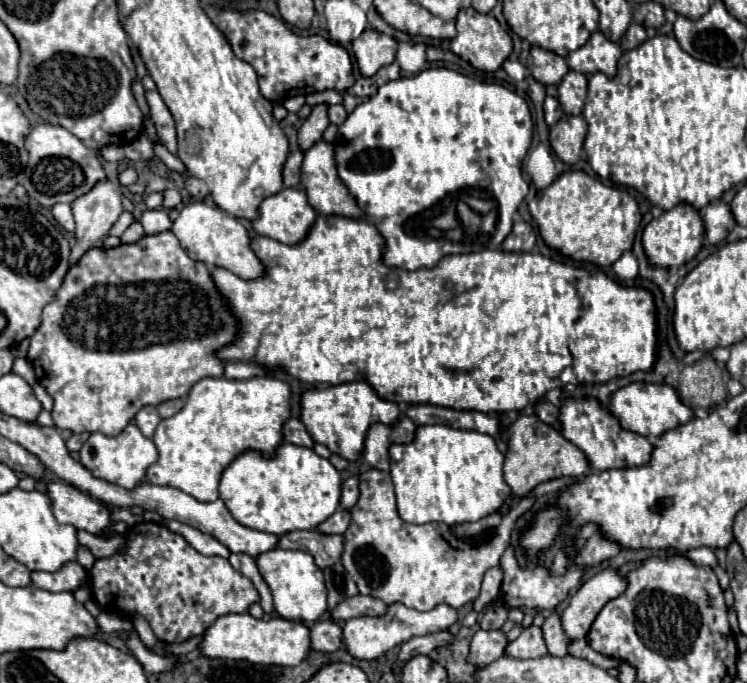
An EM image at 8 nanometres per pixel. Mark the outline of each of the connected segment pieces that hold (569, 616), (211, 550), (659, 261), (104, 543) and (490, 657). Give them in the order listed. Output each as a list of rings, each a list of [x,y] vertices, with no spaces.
[[[611,567],[601,569],[599,573],[589,577],[569,599],[569,605],[561,613],[561,627],[567,635],[567,641],[583,639],[599,609],[607,601],[619,597],[625,587],[627,583],[623,581],[623,577]]]
[[[167,521],[167,527],[173,531],[173,533],[179,533],[185,537],[185,541],[197,549],[199,553],[203,555],[219,555],[219,557],[229,557],[229,549],[219,543],[213,535],[207,535],[191,525],[185,525],[185,523],[179,523],[179,521]]]
[[[677,205],[669,211],[663,211],[661,217],[653,219],[645,229],[643,229],[643,249],[653,267],[681,267],[687,261],[691,261],[705,239],[705,229],[703,221],[699,217],[699,211],[693,209],[691,205]]]
[[[77,531],[77,541],[79,541],[79,545],[89,547],[97,559],[99,557],[111,557],[111,553],[115,553],[123,547],[123,535],[115,535],[111,539],[101,539],[93,533]]]
[[[479,629],[471,639],[471,649],[467,655],[467,663],[475,667],[485,667],[495,659],[503,657],[507,647],[507,639],[503,631],[483,631]]]

